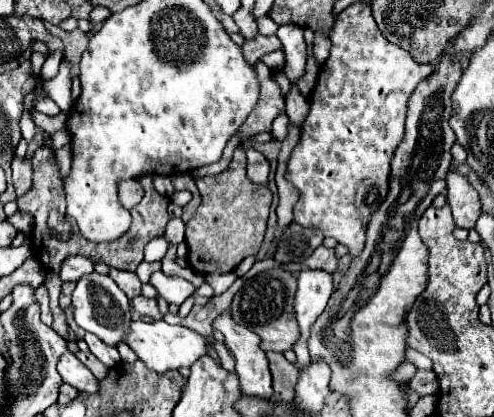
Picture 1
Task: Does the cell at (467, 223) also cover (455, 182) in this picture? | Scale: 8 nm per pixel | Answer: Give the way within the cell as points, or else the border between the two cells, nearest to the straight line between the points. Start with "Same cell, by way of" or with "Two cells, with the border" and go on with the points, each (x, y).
Same cell, by way of (460, 214)

